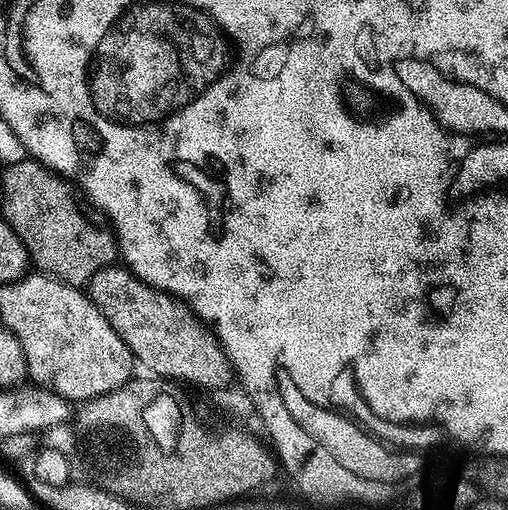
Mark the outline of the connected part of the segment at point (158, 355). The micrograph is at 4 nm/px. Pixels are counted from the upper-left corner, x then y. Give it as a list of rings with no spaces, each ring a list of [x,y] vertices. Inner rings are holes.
[[[113,266],[98,270],[94,278],[86,285],[88,297],[102,310],[102,318],[114,326],[118,338],[126,342],[126,346],[132,352],[132,359],[137,365],[149,368],[151,375],[163,378],[165,381],[181,380],[184,384],[193,384],[196,388],[205,388],[205,393],[211,394],[220,388],[226,388],[233,383],[234,373],[232,364],[228,361],[225,348],[220,345],[220,339],[212,332],[211,328],[196,317],[190,310],[190,306],[183,300],[172,296],[169,292],[150,286],[134,275],[129,268]]]

